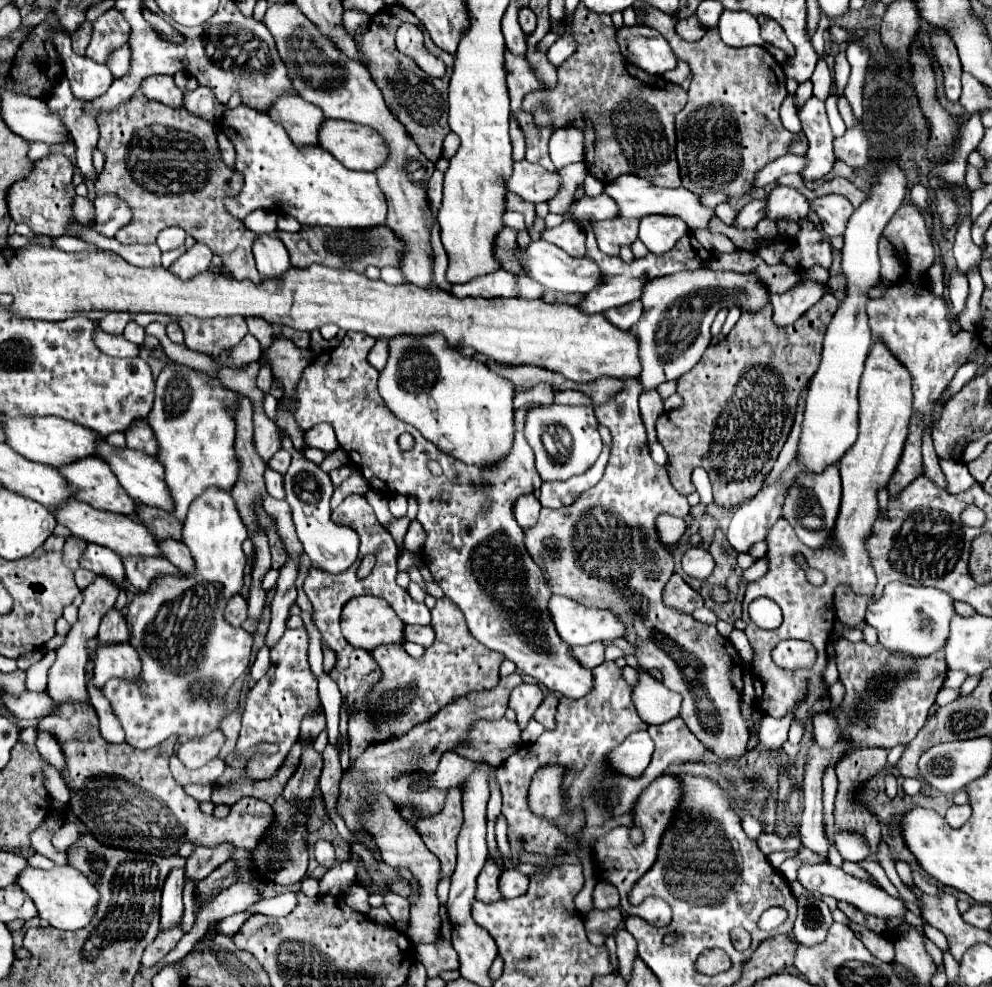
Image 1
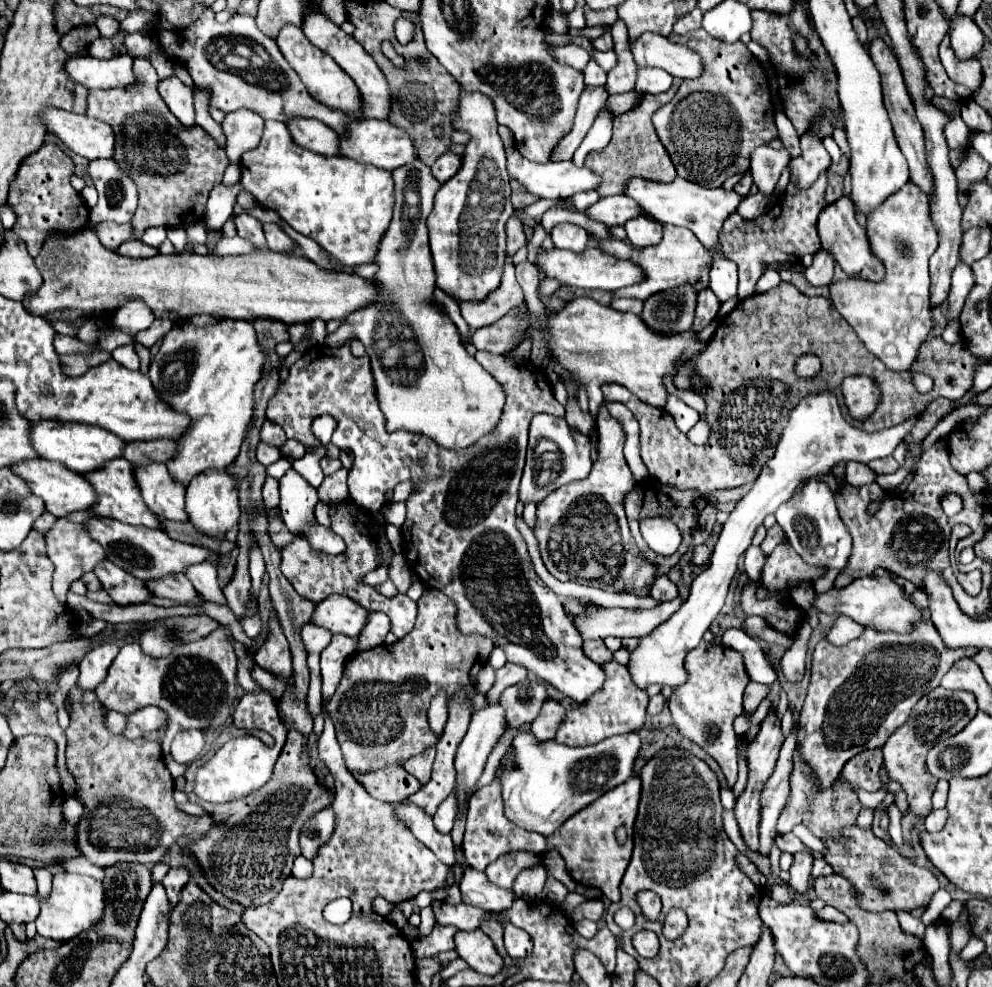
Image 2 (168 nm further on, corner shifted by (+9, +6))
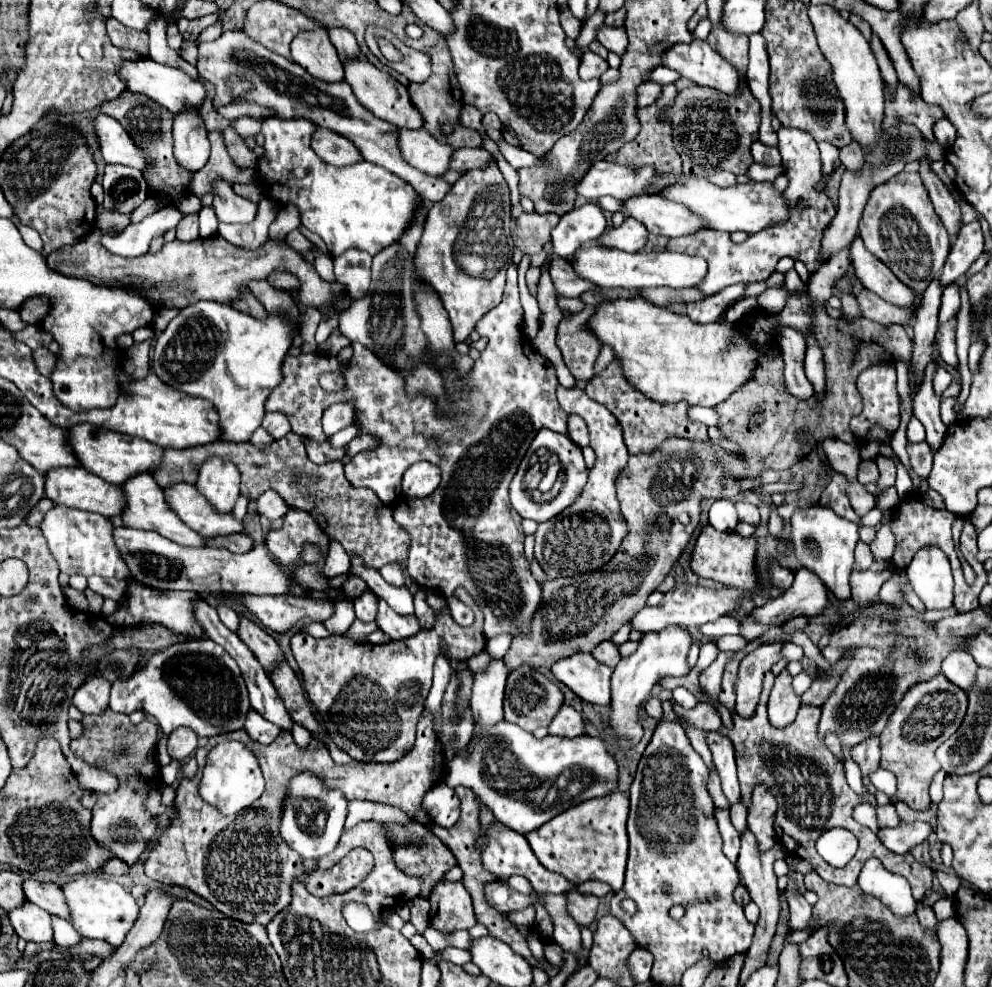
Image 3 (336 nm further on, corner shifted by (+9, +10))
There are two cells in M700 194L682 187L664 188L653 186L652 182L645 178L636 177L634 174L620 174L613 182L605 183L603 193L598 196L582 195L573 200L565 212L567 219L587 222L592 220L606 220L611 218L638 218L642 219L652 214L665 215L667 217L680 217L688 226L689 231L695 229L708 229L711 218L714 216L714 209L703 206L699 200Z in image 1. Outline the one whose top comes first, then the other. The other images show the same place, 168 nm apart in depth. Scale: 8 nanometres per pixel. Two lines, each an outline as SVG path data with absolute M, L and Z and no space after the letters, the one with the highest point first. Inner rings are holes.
M620 174L613 182L605 183L603 194L607 194L616 202L618 208L617 217L642 219L652 214L665 215L667 217L680 217L688 226L689 231L695 229L708 229L711 218L714 216L714 209L703 206L700 202L700 194L682 187L664 188L653 186L652 182L645 178L636 177L634 174Z
M600 193L600 195L593 197L582 195L573 201L570 208L568 208L568 212L565 212L567 219L587 220L589 222L617 218L617 204L607 194Z

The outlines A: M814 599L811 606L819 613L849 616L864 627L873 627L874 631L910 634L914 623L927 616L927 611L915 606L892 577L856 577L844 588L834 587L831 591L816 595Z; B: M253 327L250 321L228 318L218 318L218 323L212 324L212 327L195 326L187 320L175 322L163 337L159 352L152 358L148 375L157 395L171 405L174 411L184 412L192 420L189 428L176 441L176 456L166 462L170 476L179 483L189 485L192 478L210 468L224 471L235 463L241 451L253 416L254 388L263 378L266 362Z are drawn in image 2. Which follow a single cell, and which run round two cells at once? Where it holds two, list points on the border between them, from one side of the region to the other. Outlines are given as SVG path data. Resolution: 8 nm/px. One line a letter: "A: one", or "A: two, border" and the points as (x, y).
A: one
B: one

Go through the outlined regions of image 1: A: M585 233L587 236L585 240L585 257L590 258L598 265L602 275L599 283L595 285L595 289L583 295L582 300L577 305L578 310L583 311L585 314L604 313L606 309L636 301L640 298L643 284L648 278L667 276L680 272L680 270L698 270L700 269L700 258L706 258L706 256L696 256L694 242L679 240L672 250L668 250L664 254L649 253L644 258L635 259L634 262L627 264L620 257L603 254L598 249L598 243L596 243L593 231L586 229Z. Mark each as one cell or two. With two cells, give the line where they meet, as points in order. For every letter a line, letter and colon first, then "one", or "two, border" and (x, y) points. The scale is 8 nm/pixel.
A: one

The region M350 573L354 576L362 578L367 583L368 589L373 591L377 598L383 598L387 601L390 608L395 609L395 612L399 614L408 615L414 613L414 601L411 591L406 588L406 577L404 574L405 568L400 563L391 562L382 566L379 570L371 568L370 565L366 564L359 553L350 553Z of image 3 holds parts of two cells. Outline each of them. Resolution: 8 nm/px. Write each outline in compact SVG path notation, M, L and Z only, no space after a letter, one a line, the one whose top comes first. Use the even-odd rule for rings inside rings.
M350 553L350 573L362 578L367 583L368 589L373 591L377 598L387 601L390 608L399 614L408 615L414 613L414 601L411 591L403 587L397 588L383 580L381 573L376 568L366 564L359 553Z
M391 562L379 569L381 577L389 584L396 586L397 588L406 585L406 577L404 574L405 568L400 563Z

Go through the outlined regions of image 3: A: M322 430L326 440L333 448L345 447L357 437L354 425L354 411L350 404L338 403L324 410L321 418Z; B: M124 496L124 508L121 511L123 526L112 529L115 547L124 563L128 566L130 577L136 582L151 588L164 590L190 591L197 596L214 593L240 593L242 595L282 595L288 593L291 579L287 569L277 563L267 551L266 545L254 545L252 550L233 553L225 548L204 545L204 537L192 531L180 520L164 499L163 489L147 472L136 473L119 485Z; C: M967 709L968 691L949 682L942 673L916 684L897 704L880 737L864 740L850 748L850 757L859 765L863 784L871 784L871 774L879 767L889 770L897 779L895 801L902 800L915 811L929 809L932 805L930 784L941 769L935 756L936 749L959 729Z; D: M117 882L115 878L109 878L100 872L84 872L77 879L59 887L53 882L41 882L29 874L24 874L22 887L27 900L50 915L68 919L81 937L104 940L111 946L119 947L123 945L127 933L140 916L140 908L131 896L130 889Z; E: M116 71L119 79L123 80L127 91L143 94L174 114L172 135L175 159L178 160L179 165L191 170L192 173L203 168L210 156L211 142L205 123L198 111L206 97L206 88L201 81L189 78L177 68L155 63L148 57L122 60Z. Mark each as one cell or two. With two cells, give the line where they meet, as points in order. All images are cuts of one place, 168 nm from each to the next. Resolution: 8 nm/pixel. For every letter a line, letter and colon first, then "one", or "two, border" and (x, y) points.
A: two, border (353, 424), (349, 424), (326, 438)
B: two, border (123, 526), (152, 529), (183, 545), (203, 545)
C: two, border (878, 737), (880, 752), (880, 766)
D: two, border (61, 887), (64, 902), (67, 906), (68, 918)
E: two, border (197, 110), (191, 105), (186, 104), (174, 114)

